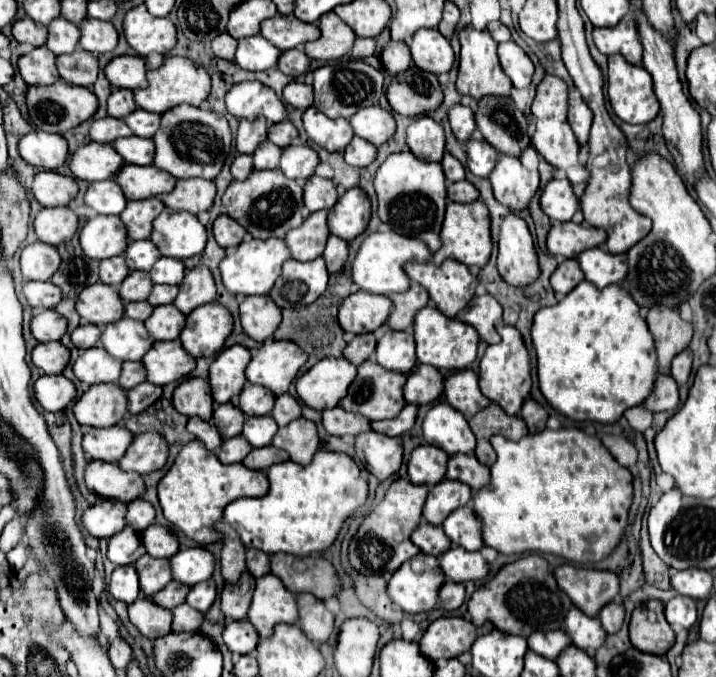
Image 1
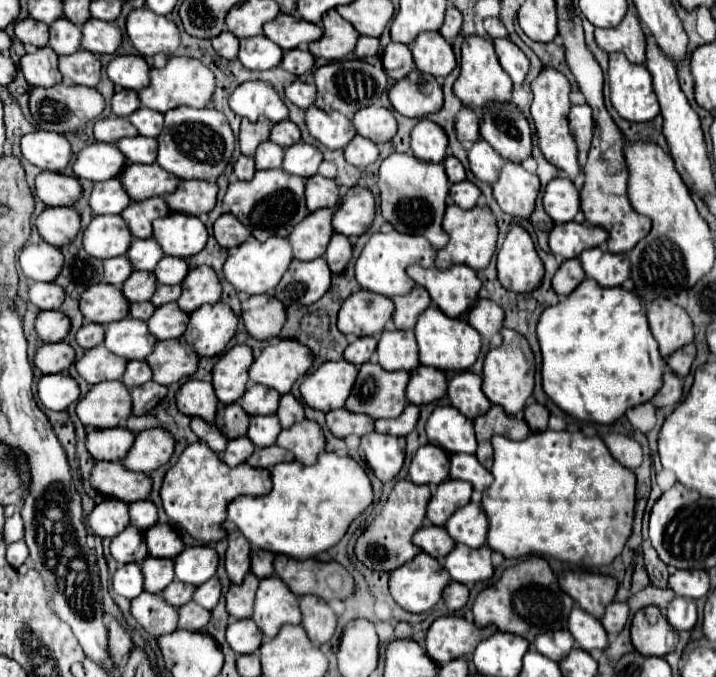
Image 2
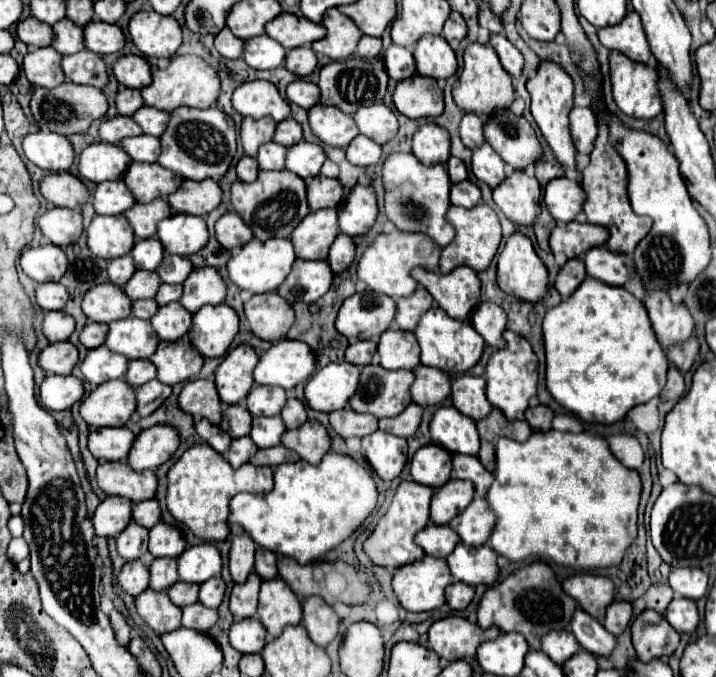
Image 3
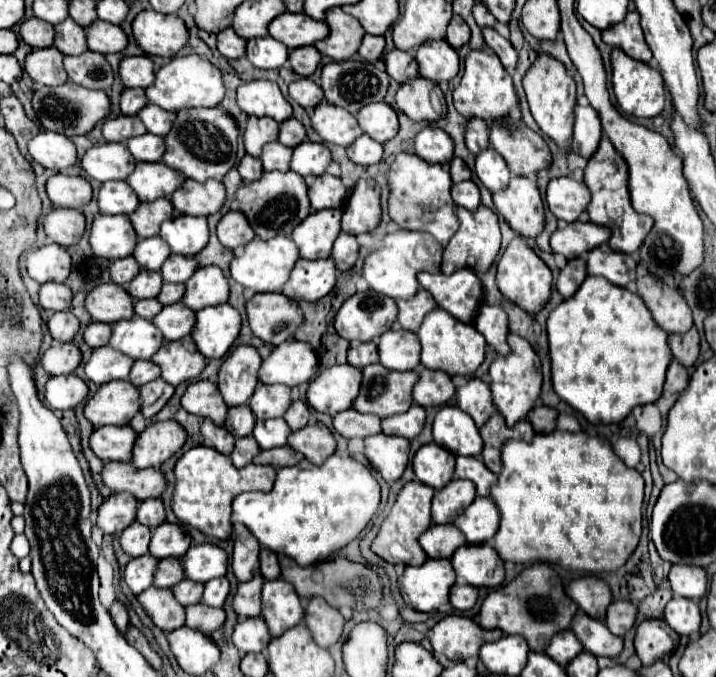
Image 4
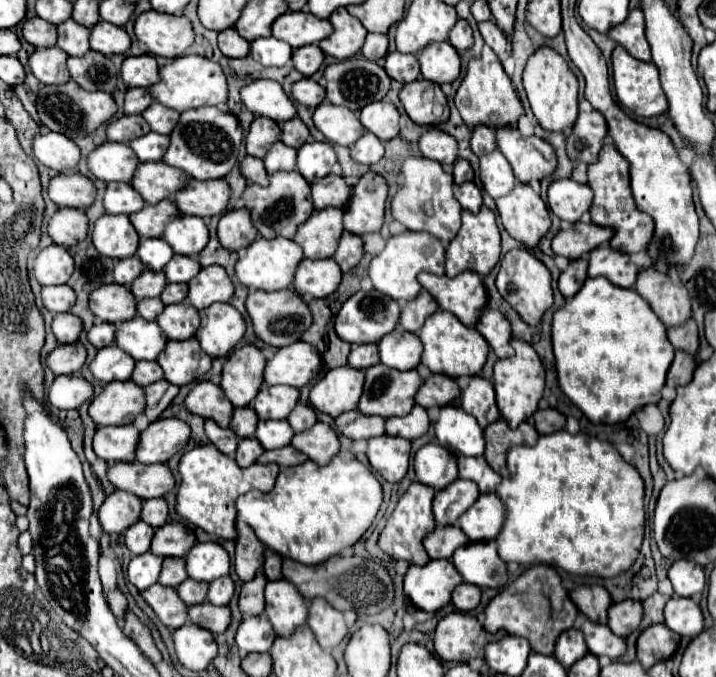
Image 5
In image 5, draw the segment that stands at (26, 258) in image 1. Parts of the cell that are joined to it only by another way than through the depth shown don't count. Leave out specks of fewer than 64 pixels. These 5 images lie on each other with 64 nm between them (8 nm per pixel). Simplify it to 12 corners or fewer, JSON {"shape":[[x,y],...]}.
{"shape":[[50,244],[34,260],[42,286],[66,284],[74,260],[64,246]]}

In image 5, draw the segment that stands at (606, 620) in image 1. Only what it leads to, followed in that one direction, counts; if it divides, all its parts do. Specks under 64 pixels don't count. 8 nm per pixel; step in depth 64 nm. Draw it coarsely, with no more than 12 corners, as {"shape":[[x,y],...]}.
{"shape":[[622,600],[608,610],[608,628],[622,638],[642,620],[642,604]]}

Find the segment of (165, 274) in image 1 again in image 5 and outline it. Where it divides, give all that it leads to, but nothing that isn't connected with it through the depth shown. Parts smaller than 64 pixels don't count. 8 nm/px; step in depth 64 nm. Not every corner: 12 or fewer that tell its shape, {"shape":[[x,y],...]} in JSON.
{"shape":[[174,254],[164,266],[168,282],[188,282],[200,272],[196,258]]}

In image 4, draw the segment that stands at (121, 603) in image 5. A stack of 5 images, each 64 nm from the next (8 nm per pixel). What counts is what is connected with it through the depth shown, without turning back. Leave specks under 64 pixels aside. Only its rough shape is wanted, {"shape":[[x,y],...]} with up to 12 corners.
{"shape":[[118,600],[110,606],[116,628],[128,632],[128,612]]}

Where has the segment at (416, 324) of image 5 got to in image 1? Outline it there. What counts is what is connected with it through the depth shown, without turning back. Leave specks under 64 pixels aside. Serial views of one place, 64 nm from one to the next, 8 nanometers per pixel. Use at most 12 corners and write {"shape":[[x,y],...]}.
{"shape":[[418,282],[390,294],[390,330],[408,330],[414,314],[430,300]]}

